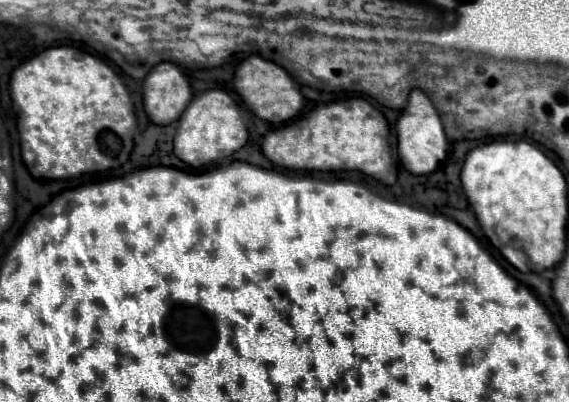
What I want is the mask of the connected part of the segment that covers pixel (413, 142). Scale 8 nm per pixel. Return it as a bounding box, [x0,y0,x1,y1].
[397,90,447,174]

